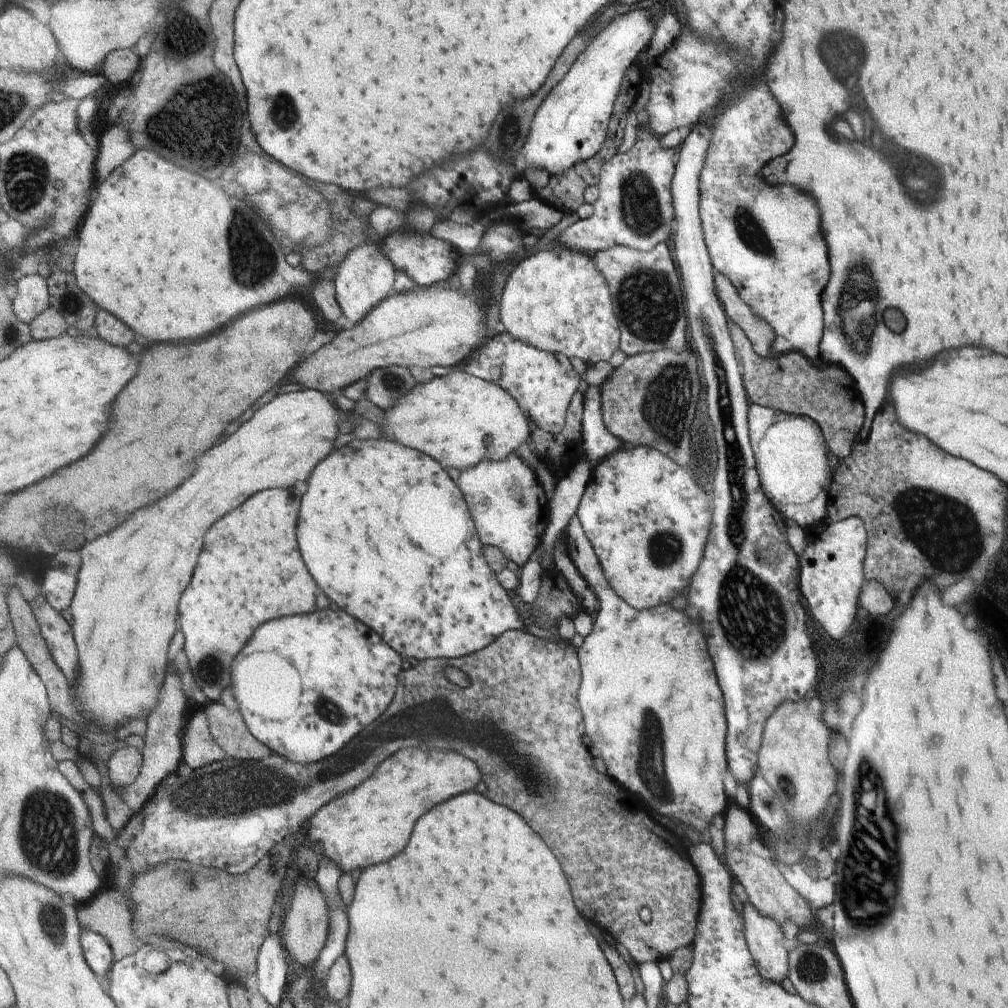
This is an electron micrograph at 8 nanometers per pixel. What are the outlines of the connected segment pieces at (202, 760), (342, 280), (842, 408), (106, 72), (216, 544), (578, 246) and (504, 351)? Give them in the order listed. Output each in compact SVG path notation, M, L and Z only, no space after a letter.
M205 710L197 712L189 721L185 728L183 742L184 762L193 770L231 758L212 735Z
M377 243L364 244L352 250L342 265L335 270L336 297L351 326L360 323L373 307L395 294L395 271L396 266Z
M728 322L728 330L740 358L741 378L744 378L749 402L789 415L809 417L818 426L826 447L837 458L849 456L864 421L864 408L852 378L841 366L825 362L815 366L799 351L761 358L753 352L748 336L735 323Z
M117 49L108 54L97 72L101 72L111 83L119 83L129 81L141 65L141 58L135 49Z
M295 487L261 491L255 496L252 496L247 502L244 502L239 508L233 510L233 512L220 518L220 520L213 525L213 530L209 530L209 534L205 536L205 550L201 552L197 570L195 570L195 574L193 574L193 582L189 585L189 588L185 589L185 598L181 598L179 625L185 638L183 651L190 661L190 667L192 668L194 677L196 678L198 685L203 689L203 692L213 703L219 703L223 690L225 690L225 688L231 688L233 661L236 660L237 655L248 645L248 642L252 639L252 636L262 624L275 619L290 617L291 615L311 614L317 610L315 596L317 596L320 589L316 578L309 572L307 563L302 557L297 536L303 495L304 494L301 494Z
M638 125L635 144L626 153L619 153L608 160L607 164L604 164L598 184L599 198L593 204L595 212L586 215L585 218L561 231L555 239L555 243L590 255L621 245L649 252L657 245L664 243L671 234L671 222L675 218L676 207L674 206L672 182L676 174L673 158L679 152L680 147L663 148L660 137L652 132L648 125Z
M507 332L485 339L473 353L473 358L466 363L465 371L508 390L517 399L531 424L554 435L564 429L573 395L584 389L584 376L573 370L568 356L539 350Z

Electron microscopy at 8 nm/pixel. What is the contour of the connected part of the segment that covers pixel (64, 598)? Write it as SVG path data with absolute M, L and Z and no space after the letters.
M51 568L45 573L42 583L43 593L55 610L61 612L70 608L78 585L77 578L63 569Z

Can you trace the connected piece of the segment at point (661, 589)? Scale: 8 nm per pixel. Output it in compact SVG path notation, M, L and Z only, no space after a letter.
M643 445L607 455L593 468L588 483L576 514L596 550L609 584L637 610L669 604L688 588L703 560L703 546L711 520L707 494L695 484L687 468L679 466L661 450Z

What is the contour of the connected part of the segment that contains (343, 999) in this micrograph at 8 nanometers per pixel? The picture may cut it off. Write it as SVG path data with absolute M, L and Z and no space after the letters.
M345 953L329 969L324 987L332 1001L343 1007L347 1004L352 989L352 968Z

